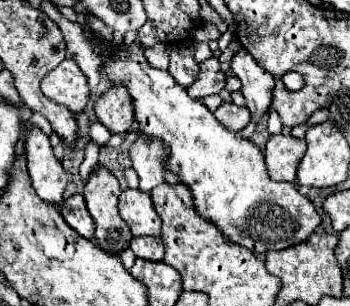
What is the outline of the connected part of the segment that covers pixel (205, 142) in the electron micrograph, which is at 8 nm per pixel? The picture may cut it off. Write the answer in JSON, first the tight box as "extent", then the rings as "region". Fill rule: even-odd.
{"extent":[85,17,321,253],"region":[[[97,17],[87,19],[85,31],[89,29],[89,39],[97,45],[99,55],[103,59],[103,69],[107,73],[107,81],[111,85],[121,85],[127,89],[131,101],[133,101],[133,113],[137,121],[137,131],[147,139],[161,139],[167,147],[167,159],[165,169],[175,173],[179,177],[179,183],[189,187],[193,195],[195,211],[201,219],[207,219],[211,225],[219,229],[219,233],[229,241],[237,243],[241,247],[251,249],[253,253],[265,253],[271,249],[287,249],[291,245],[297,245],[305,241],[317,225],[321,225],[321,217],[317,215],[313,203],[301,195],[295,189],[295,183],[277,183],[269,179],[269,173],[265,169],[265,157],[263,153],[247,139],[241,137],[241,133],[225,131],[221,123],[215,119],[215,115],[197,99],[187,95],[187,89],[169,75],[169,71],[153,69],[145,55],[143,47],[139,43],[131,45],[113,45],[113,31]]]}

